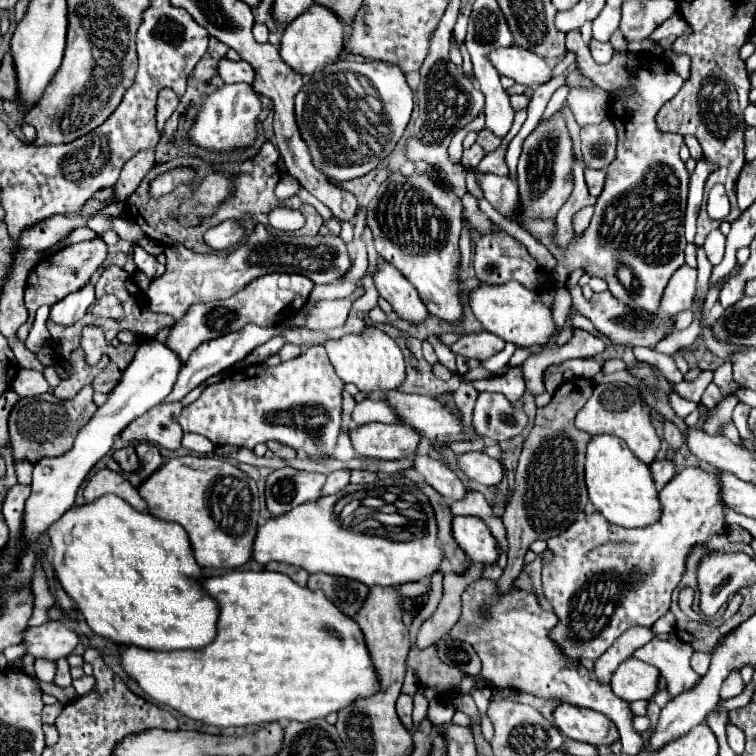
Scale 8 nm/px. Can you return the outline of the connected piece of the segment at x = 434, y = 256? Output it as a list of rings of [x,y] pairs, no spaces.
[[[394,173],[380,185],[374,199],[366,205],[366,225],[374,235],[378,255],[392,263],[396,269],[400,269],[400,273],[418,289],[420,299],[424,301],[428,311],[450,323],[460,321],[462,305],[458,299],[456,267],[460,261],[458,239],[462,231],[462,203],[456,193],[450,191],[444,183],[428,179],[426,175],[404,177],[400,173]]]

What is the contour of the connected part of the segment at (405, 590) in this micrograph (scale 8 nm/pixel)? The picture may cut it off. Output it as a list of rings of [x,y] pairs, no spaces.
[[[428,579],[416,581],[416,583],[404,583],[404,585],[396,587],[396,591],[398,591],[402,597],[412,597],[412,599],[422,597],[422,595],[426,595],[426,591],[428,591]]]

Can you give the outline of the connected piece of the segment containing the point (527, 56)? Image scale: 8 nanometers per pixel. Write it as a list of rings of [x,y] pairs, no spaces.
[[[516,43],[494,49],[490,53],[490,61],[498,67],[500,75],[512,77],[522,85],[542,85],[552,77],[550,65],[540,55],[534,55],[534,51],[526,51]]]

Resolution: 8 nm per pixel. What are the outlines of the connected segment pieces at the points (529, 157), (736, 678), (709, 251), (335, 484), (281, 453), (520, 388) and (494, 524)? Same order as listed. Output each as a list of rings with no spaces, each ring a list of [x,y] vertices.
[[[558,111],[550,119],[540,121],[522,143],[522,155],[518,161],[518,191],[522,193],[524,203],[522,217],[556,217],[558,209],[568,201],[574,187],[574,161],[572,137],[562,111]]]
[[[732,671],[732,673],[724,679],[724,683],[722,683],[720,697],[722,697],[722,699],[736,697],[736,695],[740,695],[742,691],[744,691],[744,681],[742,681],[742,675],[740,675],[740,673],[736,673],[736,671]]]
[[[720,229],[712,231],[712,233],[706,237],[704,249],[706,249],[706,255],[708,255],[708,259],[710,259],[712,265],[718,265],[718,263],[722,261],[722,257],[724,257],[724,247],[726,247],[726,235],[724,235]]]
[[[340,469],[340,471],[334,471],[328,475],[328,481],[326,481],[326,487],[324,487],[324,495],[330,495],[330,493],[336,493],[340,489],[344,489],[348,483],[350,483],[350,469]]]
[[[268,441],[266,445],[268,445],[268,449],[270,449],[276,457],[280,457],[280,459],[284,459],[284,461],[290,461],[290,459],[296,457],[296,451],[294,451],[294,449],[290,449],[290,447],[286,447],[286,445],[278,443],[278,441]]]
[[[522,365],[512,367],[508,373],[500,375],[500,377],[490,377],[490,379],[476,381],[474,387],[478,391],[502,393],[512,405],[516,405],[522,399],[522,395],[526,393],[526,385],[524,385],[524,377],[522,377]]]
[[[468,489],[460,501],[452,501],[450,503],[450,509],[452,509],[454,515],[474,515],[474,517],[480,517],[486,523],[503,551],[505,551],[504,553],[507,554],[508,542],[502,518],[492,512],[490,505],[480,491]]]

